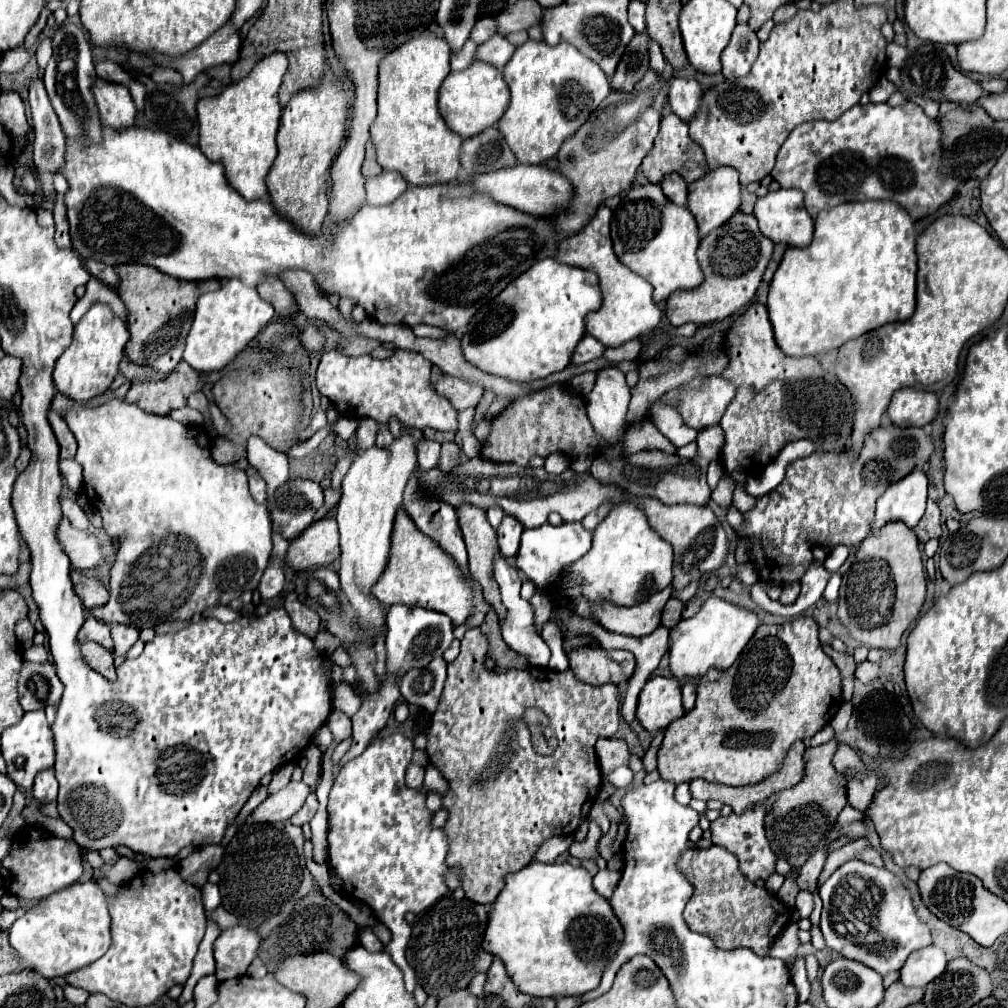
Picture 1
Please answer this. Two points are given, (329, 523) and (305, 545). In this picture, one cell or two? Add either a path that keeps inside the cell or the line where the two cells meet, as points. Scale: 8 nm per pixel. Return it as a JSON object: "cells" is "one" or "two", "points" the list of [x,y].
{"cells":"one","points":[[318,530]]}

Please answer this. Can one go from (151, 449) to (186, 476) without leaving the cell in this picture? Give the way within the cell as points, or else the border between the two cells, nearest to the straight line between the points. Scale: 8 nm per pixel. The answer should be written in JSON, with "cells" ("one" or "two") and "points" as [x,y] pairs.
{"cells":"one","points":[[166,468]]}

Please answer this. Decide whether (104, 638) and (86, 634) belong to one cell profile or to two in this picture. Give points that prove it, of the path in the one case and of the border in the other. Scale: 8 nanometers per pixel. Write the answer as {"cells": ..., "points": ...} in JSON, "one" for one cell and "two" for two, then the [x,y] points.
{"cells":"one","points":[[95,631]]}

